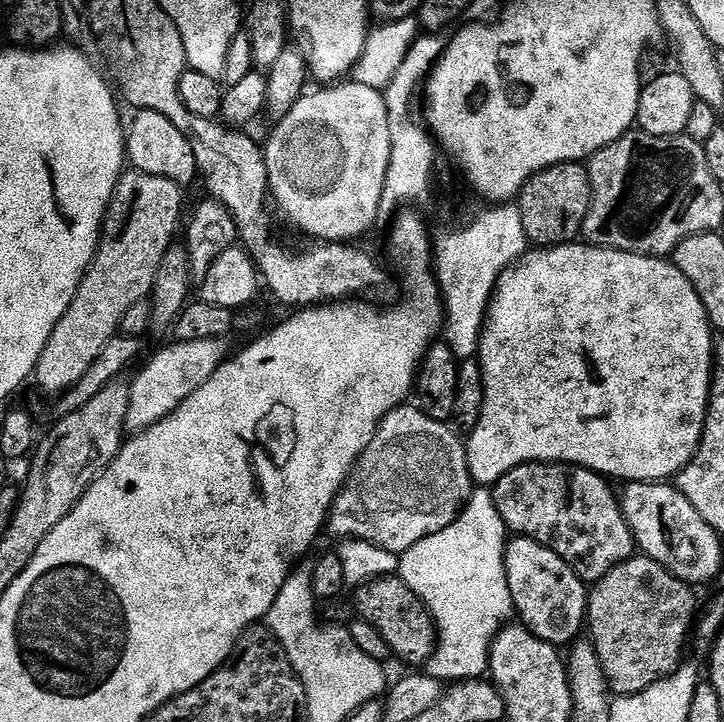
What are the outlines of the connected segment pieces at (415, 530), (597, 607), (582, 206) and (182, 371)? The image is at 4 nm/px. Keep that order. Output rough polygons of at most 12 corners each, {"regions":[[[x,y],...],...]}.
{"regions":[[[388,411],[327,531],[402,555],[475,487],[465,441]],[[643,554],[591,585],[586,630],[611,693],[677,671],[693,585]],[[583,163],[529,177],[516,198],[529,245],[571,243],[591,184]],[[227,339],[172,342],[131,381],[127,427],[178,410],[230,356]]]}

